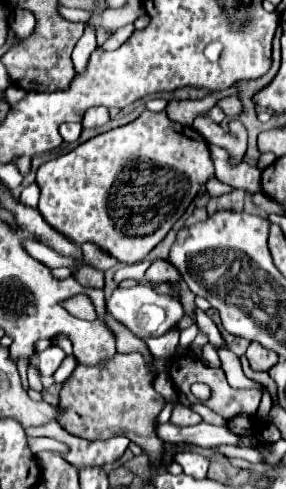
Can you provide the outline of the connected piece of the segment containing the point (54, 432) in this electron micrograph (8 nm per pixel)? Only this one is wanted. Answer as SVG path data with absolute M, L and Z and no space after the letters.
M56 421L40 427L27 428L25 434L27 437L47 437L65 442L70 447L70 452L64 456L65 460L78 469L114 463L124 455L126 447L130 443L130 439L122 437L122 435L106 439L106 441L86 441L86 439L76 437L62 429Z

